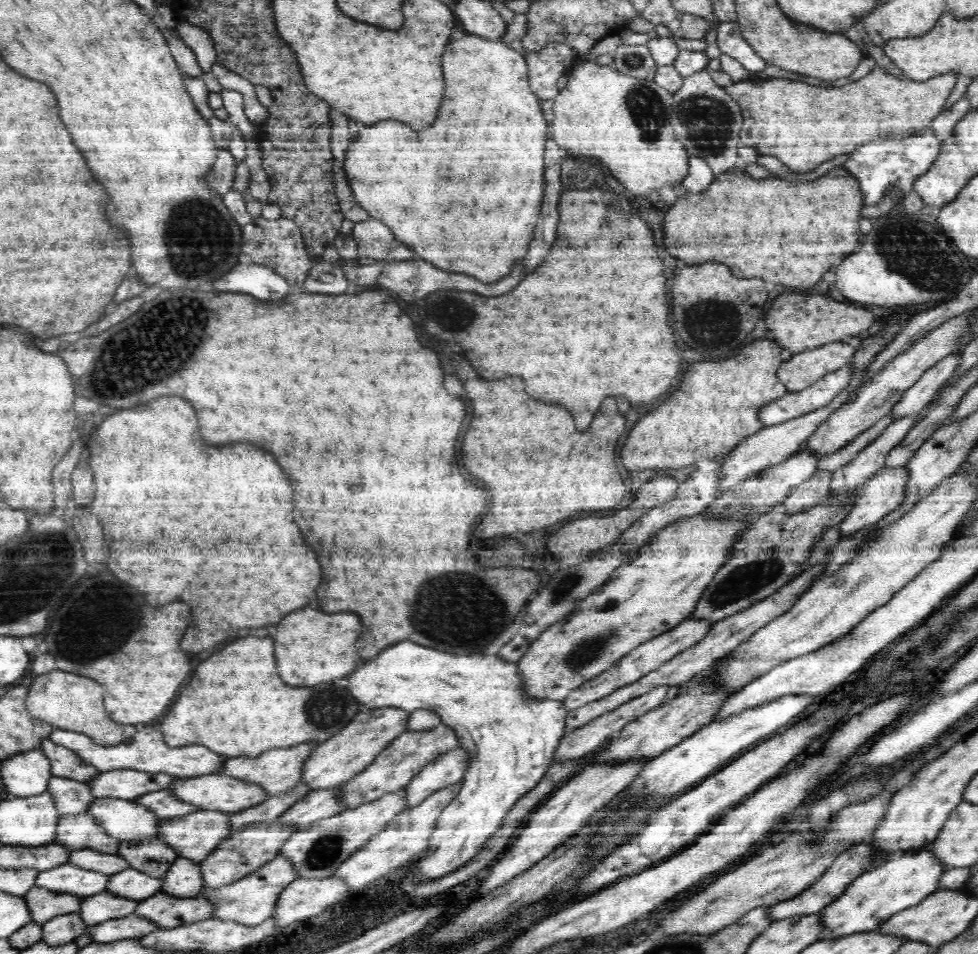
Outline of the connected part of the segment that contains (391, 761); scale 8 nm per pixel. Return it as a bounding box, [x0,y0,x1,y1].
[339,724,461,809]

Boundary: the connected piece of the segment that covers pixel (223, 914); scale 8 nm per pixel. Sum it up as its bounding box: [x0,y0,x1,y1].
[199,855,298,926]

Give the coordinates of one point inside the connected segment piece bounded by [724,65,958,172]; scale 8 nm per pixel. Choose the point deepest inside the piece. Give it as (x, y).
(799, 123)

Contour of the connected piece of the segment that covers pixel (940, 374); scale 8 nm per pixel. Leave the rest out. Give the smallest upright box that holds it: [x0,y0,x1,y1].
[891,354,961,420]

